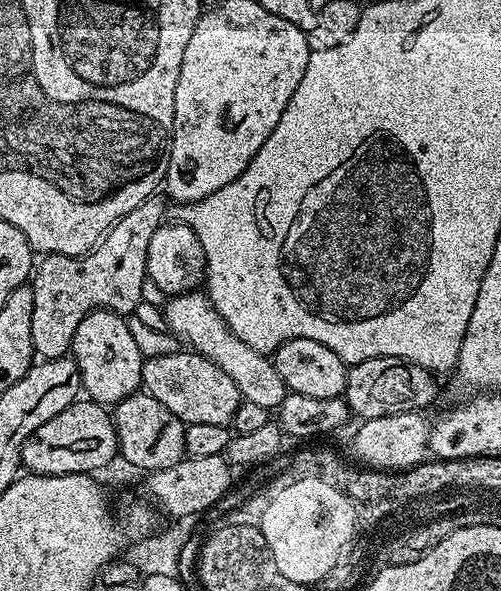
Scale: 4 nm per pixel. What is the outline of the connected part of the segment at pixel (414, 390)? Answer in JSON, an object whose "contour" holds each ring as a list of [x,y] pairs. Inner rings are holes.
{"contour":[[[400,357],[365,359],[348,368],[343,397],[348,410],[364,421],[377,419],[381,415],[423,411],[435,397],[435,381],[431,377],[434,377],[432,370],[402,361]]]}

